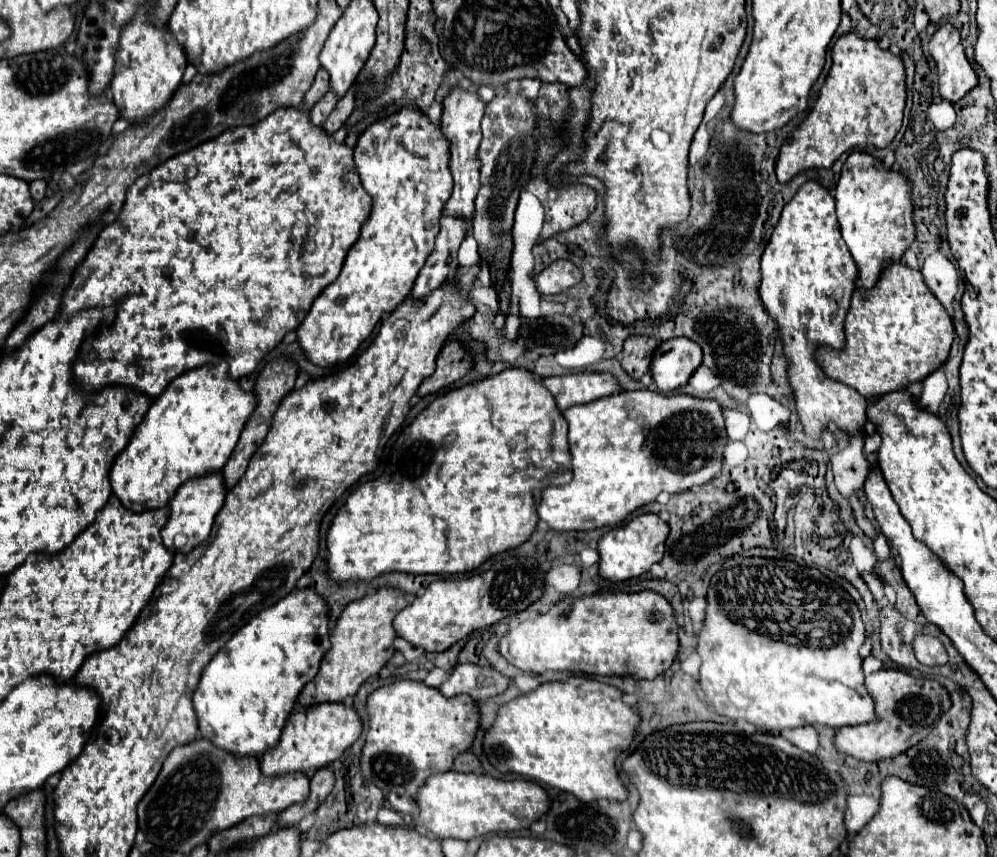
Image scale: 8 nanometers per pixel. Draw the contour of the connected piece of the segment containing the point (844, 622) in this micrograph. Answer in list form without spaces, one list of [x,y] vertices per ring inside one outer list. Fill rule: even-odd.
[[[771,557],[727,559],[721,565],[721,569],[711,577],[709,591],[707,591],[705,621],[701,631],[697,633],[697,653],[701,657],[699,685],[705,693],[705,699],[713,705],[715,713],[725,715],[729,719],[745,719],[765,731],[781,731],[787,727],[803,727],[803,725],[817,725],[817,727],[827,725],[839,729],[843,725],[869,723],[871,719],[875,719],[875,709],[873,709],[873,699],[863,687],[863,671],[861,671],[861,655],[859,655],[859,647],[863,645],[863,641],[865,641],[865,625],[855,601],[841,585],[837,585],[817,569],[809,569],[787,559],[771,559]]]

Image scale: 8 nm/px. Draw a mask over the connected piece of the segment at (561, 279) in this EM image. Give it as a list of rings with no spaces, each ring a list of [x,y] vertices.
[[[559,259],[553,261],[549,267],[545,267],[539,275],[535,275],[533,281],[539,293],[551,295],[551,293],[567,291],[569,287],[577,285],[581,281],[581,275],[583,275],[581,269],[575,267],[571,261]]]

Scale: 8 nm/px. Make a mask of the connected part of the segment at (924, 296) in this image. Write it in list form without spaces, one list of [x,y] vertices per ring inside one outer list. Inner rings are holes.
[[[893,263],[885,267],[881,279],[867,295],[861,297],[857,289],[853,291],[851,307],[845,317],[845,339],[847,339],[845,349],[839,353],[829,349],[817,351],[817,363],[821,363],[827,377],[857,389],[863,397],[875,397],[875,395],[907,389],[911,383],[921,381],[933,371],[937,371],[949,357],[955,339],[955,327],[949,311],[925,285],[921,271],[911,269],[903,263]]]

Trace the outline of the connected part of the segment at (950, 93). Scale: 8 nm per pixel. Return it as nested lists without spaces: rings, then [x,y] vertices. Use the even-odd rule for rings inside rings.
[[[941,25],[935,31],[929,41],[929,53],[937,65],[941,99],[957,103],[977,85],[977,73],[969,65],[959,31],[953,25]]]

